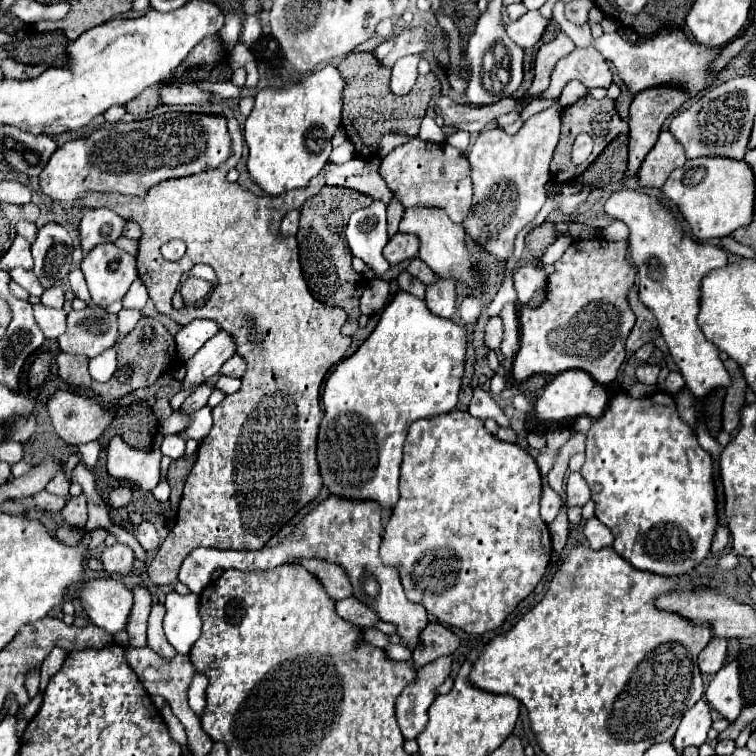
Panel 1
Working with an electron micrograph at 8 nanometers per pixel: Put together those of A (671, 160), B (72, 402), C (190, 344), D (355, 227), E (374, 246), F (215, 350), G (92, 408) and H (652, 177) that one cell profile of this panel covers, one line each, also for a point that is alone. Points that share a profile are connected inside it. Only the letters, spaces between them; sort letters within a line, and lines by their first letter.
A H
B G
C
D E
F

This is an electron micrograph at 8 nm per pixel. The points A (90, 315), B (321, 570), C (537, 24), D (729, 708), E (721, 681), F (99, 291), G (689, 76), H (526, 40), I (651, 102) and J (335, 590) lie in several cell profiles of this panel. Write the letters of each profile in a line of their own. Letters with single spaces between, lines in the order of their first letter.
A
B J
C H
D E
F
G
I

